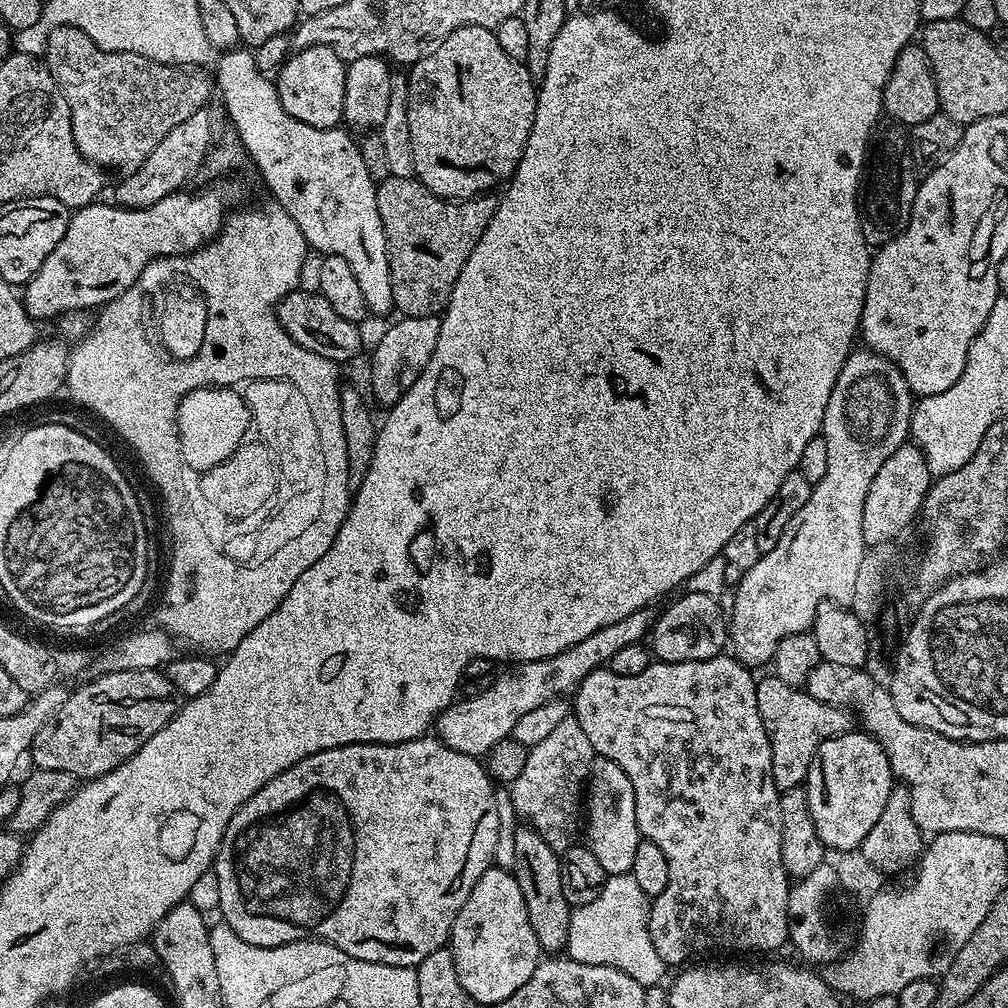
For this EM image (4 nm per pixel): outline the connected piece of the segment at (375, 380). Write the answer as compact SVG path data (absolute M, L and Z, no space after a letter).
M406 316L397 321L381 334L372 352L371 399L383 406L397 404L402 394L418 382L422 370L426 370L426 362L432 360L434 346L438 346L440 337L440 316Z

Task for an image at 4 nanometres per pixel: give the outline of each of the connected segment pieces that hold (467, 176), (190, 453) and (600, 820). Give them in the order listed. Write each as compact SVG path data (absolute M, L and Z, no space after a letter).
M462 26L454 30L434 54L411 65L407 78L408 125L415 179L425 184L435 196L463 202L473 196L491 193L499 180L507 181L516 173L534 126L538 84L528 73L527 63L510 58L510 54L498 46L493 29Z
M220 386L210 388L199 388L190 394L185 395L186 402L181 402L178 406L178 414L176 415L176 432L180 435L180 449L182 450L182 458L184 462L194 462L194 458L200 460L221 460L226 459L229 449L240 439L241 434L246 434L246 402L237 395L220 394Z
M596 756L586 781L586 847L598 858L602 870L608 876L626 876L634 866L634 853L641 842L638 822L634 814L634 786L626 778L626 770L618 762L610 762L605 756Z

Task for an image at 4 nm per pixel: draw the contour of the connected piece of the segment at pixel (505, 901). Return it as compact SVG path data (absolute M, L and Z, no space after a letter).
M493 866L484 871L482 878L478 878L474 890L470 890L470 898L466 898L462 910L458 910L458 918L454 918L450 947L462 990L466 990L466 994L470 994L470 998L474 998L482 1006L503 1005L519 988L526 986L526 982L540 965L542 949L538 938L534 938L530 914L526 914L526 898L522 898L522 889L509 869L507 872L504 868Z

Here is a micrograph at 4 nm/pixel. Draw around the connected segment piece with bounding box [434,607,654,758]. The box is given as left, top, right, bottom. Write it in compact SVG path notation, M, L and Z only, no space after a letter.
M647 607L638 609L634 614L626 614L626 618L610 626L602 626L602 630L590 634L590 638L570 646L570 650L562 654L554 654L541 660L525 660L519 666L509 667L512 669L502 673L500 677L497 675L484 694L457 699L441 716L437 716L434 721L435 735L443 744L450 746L450 750L458 750L477 758L483 757L495 744L511 737L514 722L518 722L522 714L534 710L534 706L542 706L550 700L575 693L586 674L590 674L595 668L605 667L617 650L641 643L651 633L654 623L652 611L651 607Z

